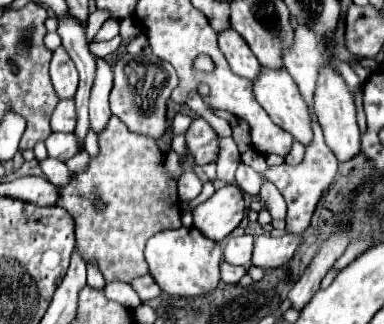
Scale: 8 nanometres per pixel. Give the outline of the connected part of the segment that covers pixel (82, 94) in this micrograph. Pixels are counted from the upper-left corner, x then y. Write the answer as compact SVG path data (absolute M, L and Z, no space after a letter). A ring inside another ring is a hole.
M68 16L66 20L58 20L58 34L62 38L62 46L66 46L66 52L70 54L70 58L74 60L78 72L80 72L80 86L76 92L76 108L78 108L78 124L76 124L76 136L80 138L80 142L84 142L86 132L88 132L88 96L90 96L90 88L94 82L94 74L96 74L96 64L94 58L88 50L88 42L84 36L84 28L80 26L80 22L72 16Z

